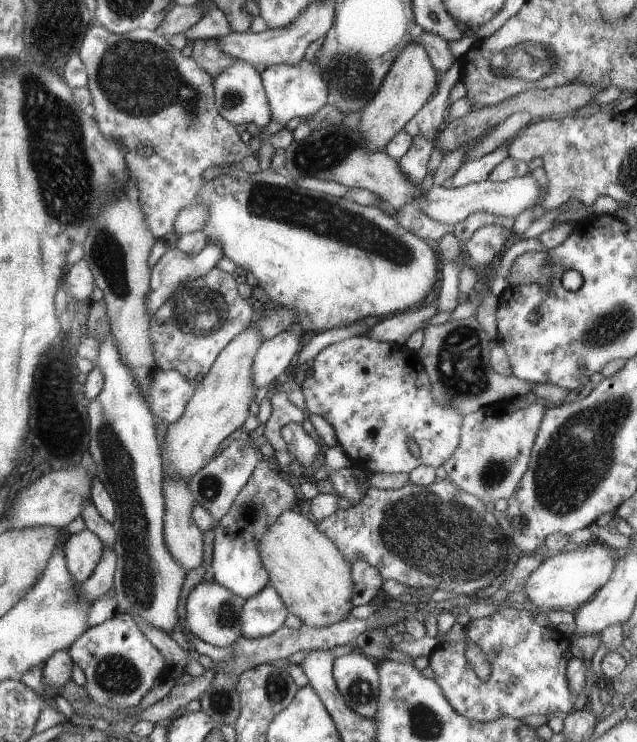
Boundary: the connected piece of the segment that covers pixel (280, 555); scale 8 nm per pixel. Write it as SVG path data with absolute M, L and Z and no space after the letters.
M286 510L280 513L273 524L256 540L258 553L268 574L268 584L280 596L286 611L297 616L303 625L310 627L326 627L343 620L353 607L350 603L352 597L353 581L350 565L344 556L337 550L335 543L321 534L310 517Z

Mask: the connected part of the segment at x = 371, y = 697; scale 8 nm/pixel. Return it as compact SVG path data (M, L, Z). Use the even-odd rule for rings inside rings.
M355 652L335 657L332 677L348 707L360 717L373 718L377 708L378 672L371 659Z

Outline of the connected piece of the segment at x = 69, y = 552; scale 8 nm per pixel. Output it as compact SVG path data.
M89 529L69 534L62 544L67 570L76 583L82 583L96 567L104 544Z

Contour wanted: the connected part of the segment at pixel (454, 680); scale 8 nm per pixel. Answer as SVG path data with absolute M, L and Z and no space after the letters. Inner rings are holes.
M499 606L490 616L465 620L465 638L457 642L439 642L430 652L428 665L433 672L433 680L441 687L442 693L455 712L469 720L485 722L508 716L517 720L541 714L541 716L565 716L571 711L574 698L567 686L566 664L568 663L571 640L551 626L541 627L533 621L534 613L526 609ZM472 642L481 649L491 665L491 674L487 680L479 680L471 665L466 661L466 644Z

